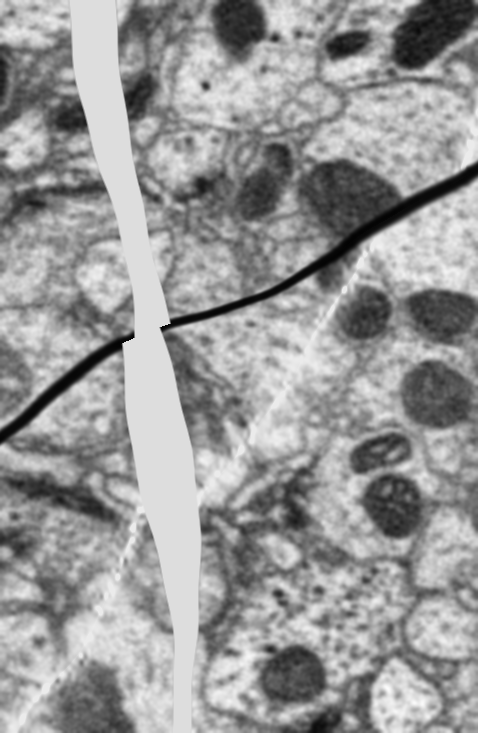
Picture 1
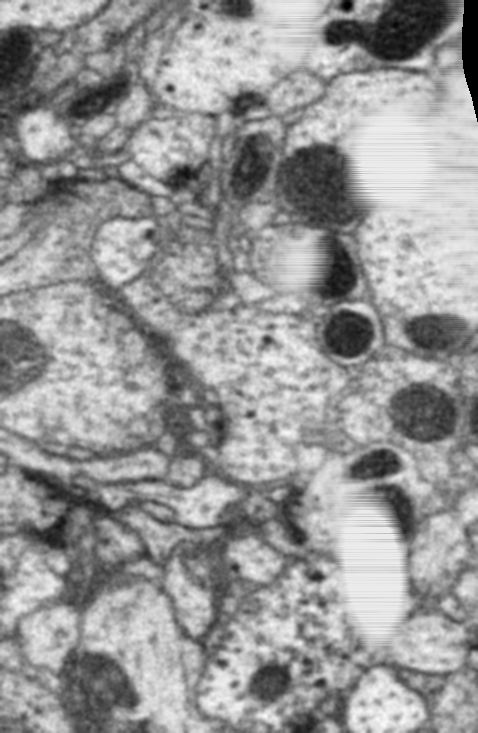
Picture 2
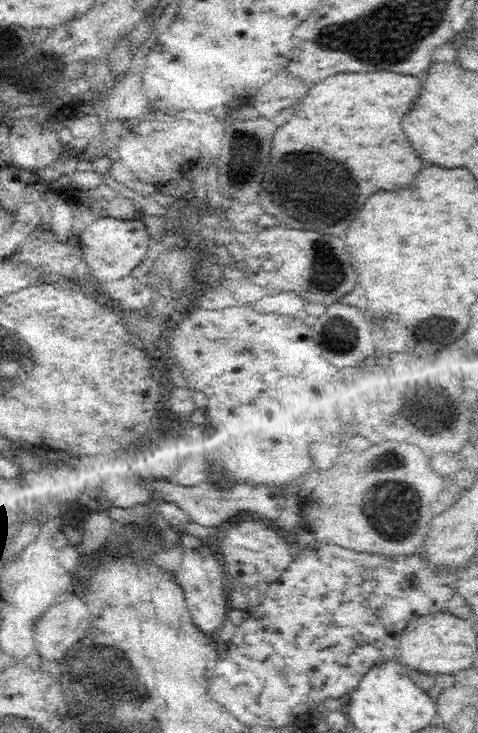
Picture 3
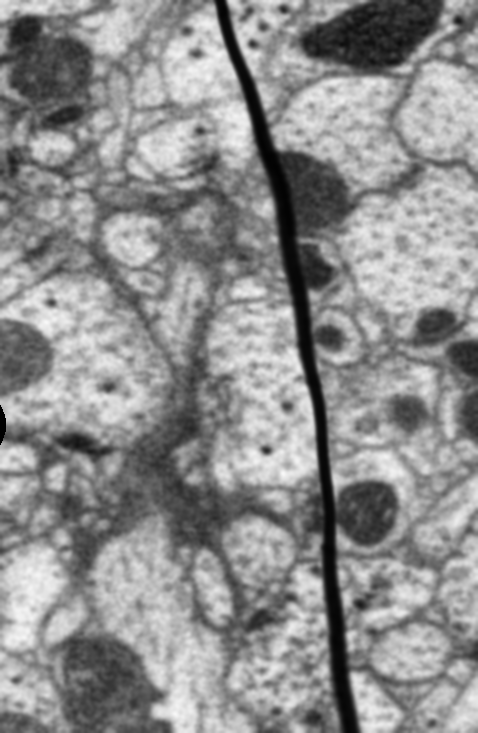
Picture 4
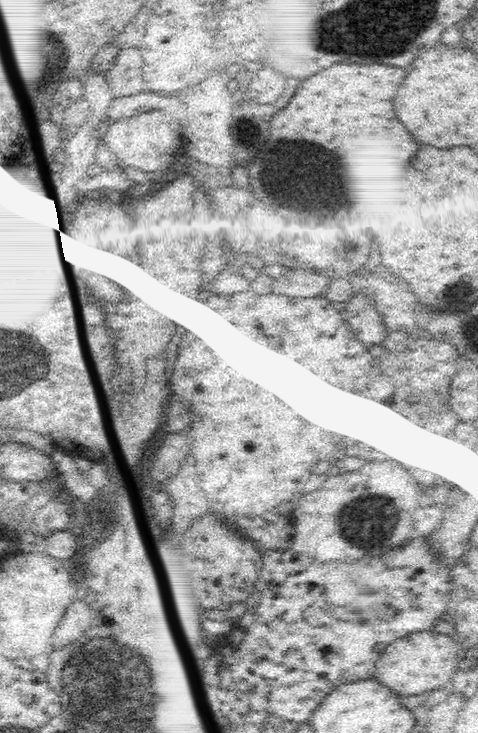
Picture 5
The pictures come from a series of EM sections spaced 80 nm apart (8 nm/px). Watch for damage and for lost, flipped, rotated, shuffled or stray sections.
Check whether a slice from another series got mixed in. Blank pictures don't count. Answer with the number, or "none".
none

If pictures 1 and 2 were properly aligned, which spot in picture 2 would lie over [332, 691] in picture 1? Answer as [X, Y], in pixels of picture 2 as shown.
[310, 702]

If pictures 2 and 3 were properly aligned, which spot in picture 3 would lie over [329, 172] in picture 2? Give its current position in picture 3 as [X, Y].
[320, 174]

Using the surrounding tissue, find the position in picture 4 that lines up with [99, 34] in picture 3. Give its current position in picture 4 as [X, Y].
[120, 30]

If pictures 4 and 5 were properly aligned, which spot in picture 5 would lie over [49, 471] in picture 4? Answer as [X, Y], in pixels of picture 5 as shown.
[51, 480]

